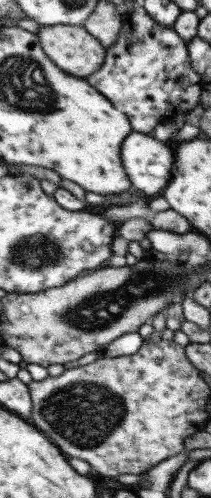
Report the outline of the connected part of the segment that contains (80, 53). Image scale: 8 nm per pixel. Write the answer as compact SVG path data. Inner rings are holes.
M39 25L36 36L44 54L69 75L82 79L101 67L105 49L82 26Z

